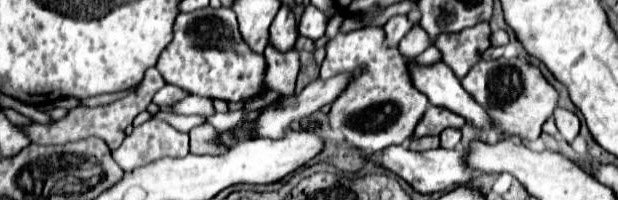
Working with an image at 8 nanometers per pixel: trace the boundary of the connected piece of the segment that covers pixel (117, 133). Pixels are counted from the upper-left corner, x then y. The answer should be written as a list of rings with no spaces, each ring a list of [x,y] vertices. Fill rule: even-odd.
[[[150,68],[142,80],[142,84],[128,92],[124,98],[112,102],[112,104],[106,104],[106,106],[98,106],[98,108],[74,108],[70,110],[70,114],[64,118],[64,120],[58,120],[54,124],[32,124],[28,126],[28,136],[34,144],[68,144],[68,142],[78,142],[78,140],[84,140],[84,138],[90,138],[90,136],[96,136],[96,138],[102,138],[110,150],[116,150],[122,140],[126,138],[126,128],[132,124],[132,120],[144,112],[148,108],[148,104],[152,102],[152,96],[164,86],[164,78],[160,76],[160,72],[156,68]]]

